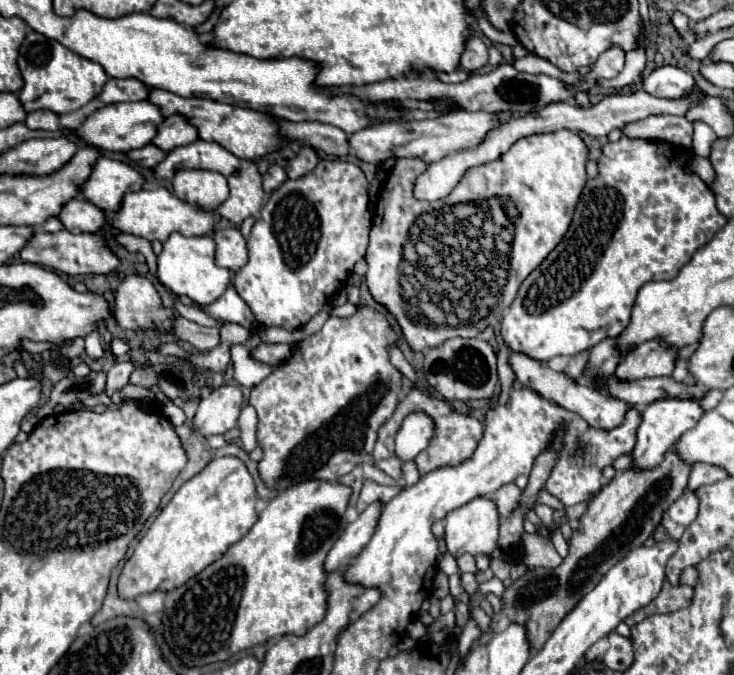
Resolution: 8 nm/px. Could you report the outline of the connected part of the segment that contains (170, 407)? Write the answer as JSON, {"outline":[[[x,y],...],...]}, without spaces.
{"outline":[[[169,401],[163,407],[163,415],[165,415],[174,426],[182,425],[186,419],[184,411],[172,401]]]}

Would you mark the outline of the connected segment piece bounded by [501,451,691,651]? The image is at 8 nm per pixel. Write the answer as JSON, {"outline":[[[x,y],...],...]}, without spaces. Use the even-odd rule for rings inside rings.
{"outline":[[[669,451],[661,465],[651,471],[627,469],[615,475],[603,489],[589,501],[587,511],[579,517],[577,527],[569,539],[569,555],[551,571],[527,569],[525,575],[515,579],[503,593],[501,613],[527,629],[527,639],[533,651],[539,651],[565,615],[587,595],[603,575],[619,563],[627,553],[643,545],[643,541],[661,523],[663,513],[683,495],[691,467],[685,465],[675,451]]]}

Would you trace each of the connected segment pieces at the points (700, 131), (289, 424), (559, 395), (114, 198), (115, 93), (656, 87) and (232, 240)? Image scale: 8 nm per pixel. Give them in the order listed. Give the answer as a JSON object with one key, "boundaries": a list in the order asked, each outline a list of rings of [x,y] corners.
{"boundaries":[[[[695,121],[693,129],[695,129],[693,131],[693,151],[701,157],[709,157],[709,147],[717,139],[715,131],[709,125],[705,125],[703,121]]],[[[359,307],[357,313],[353,317],[347,317],[347,319],[331,315],[325,321],[325,325],[323,325],[323,329],[319,333],[315,333],[309,339],[305,339],[299,345],[295,345],[293,357],[287,363],[277,367],[265,381],[261,381],[257,387],[253,387],[249,403],[255,407],[257,417],[259,417],[259,423],[257,423],[257,443],[263,449],[263,457],[257,463],[257,471],[259,471],[259,477],[265,483],[267,489],[283,491],[283,489],[289,489],[291,485],[297,485],[297,483],[303,483],[303,481],[311,481],[311,479],[335,481],[335,479],[343,477],[345,473],[349,473],[363,457],[371,455],[375,439],[377,439],[377,429],[393,415],[393,411],[395,411],[395,407],[399,403],[397,397],[401,393],[401,373],[389,363],[389,355],[387,355],[387,347],[395,345],[395,341],[397,341],[397,335],[393,333],[391,325],[387,323],[387,317],[383,313],[379,313],[379,311],[375,311],[373,307]]],[[[511,353],[511,367],[517,375],[517,381],[529,389],[535,389],[541,397],[545,399],[553,399],[557,401],[561,407],[565,407],[567,411],[573,411],[573,413],[579,413],[591,427],[595,429],[615,429],[623,423],[623,417],[627,413],[627,409],[631,409],[631,405],[627,405],[625,401],[619,401],[615,397],[605,397],[605,393],[601,391],[593,391],[589,389],[587,385],[581,385],[581,383],[575,383],[571,381],[569,377],[565,377],[563,373],[559,371],[553,371],[549,367],[541,367],[539,361],[527,357],[527,355],[521,355],[521,353]]],[[[101,157],[93,167],[89,181],[83,185],[83,195],[107,213],[117,213],[121,209],[123,195],[129,191],[141,191],[145,177],[139,169],[123,161],[113,161]]],[[[109,79],[99,95],[103,103],[119,103],[119,101],[141,101],[149,97],[149,87],[139,79]]],[[[657,67],[649,77],[643,79],[643,89],[655,97],[679,99],[695,89],[695,79],[679,67]]],[[[217,229],[213,233],[213,239],[217,243],[215,261],[219,267],[227,267],[235,273],[247,263],[247,239],[241,235],[239,229]]]]}

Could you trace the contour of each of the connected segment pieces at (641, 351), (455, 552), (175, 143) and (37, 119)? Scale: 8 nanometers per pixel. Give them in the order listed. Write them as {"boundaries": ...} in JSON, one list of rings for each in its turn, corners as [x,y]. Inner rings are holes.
{"boundaries":[[[[647,341],[619,359],[615,369],[617,381],[637,381],[645,377],[671,375],[677,349],[667,349],[659,341]]],[[[477,497],[467,505],[453,509],[445,517],[445,547],[447,553],[451,553],[453,557],[461,557],[463,553],[491,555],[491,551],[497,545],[497,537],[499,537],[499,513],[495,509],[495,503],[487,497]]],[[[169,115],[165,119],[165,123],[159,127],[157,131],[157,137],[153,139],[153,145],[165,149],[165,151],[171,151],[175,147],[183,147],[183,145],[189,145],[193,141],[197,141],[199,135],[197,135],[197,127],[189,123],[189,119],[185,115]]],[[[33,111],[27,115],[25,125],[29,129],[45,129],[45,131],[59,131],[63,129],[59,123],[59,115],[53,111]]]]}

